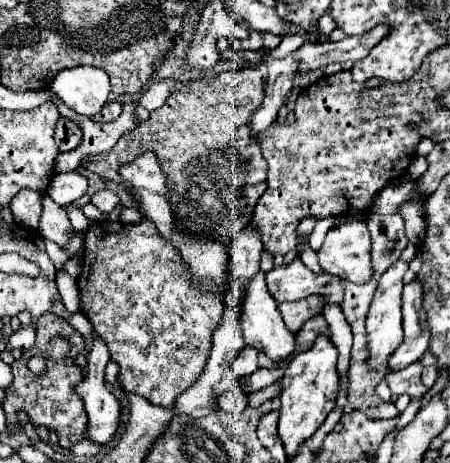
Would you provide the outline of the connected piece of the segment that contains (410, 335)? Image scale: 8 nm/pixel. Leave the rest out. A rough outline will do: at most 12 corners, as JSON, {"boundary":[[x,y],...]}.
{"boundary":[[423,286],[403,288],[405,340],[389,358],[393,372],[419,360],[431,342]]}

